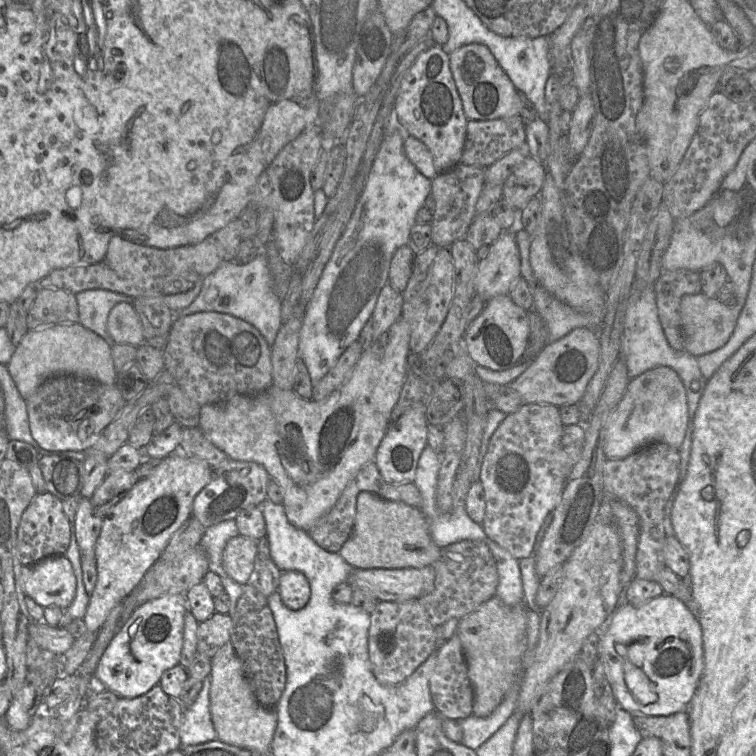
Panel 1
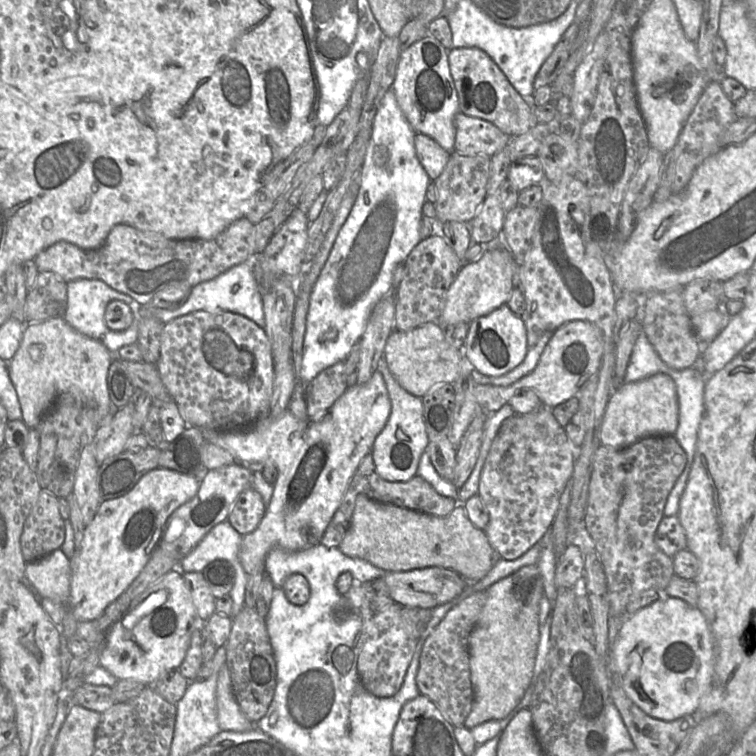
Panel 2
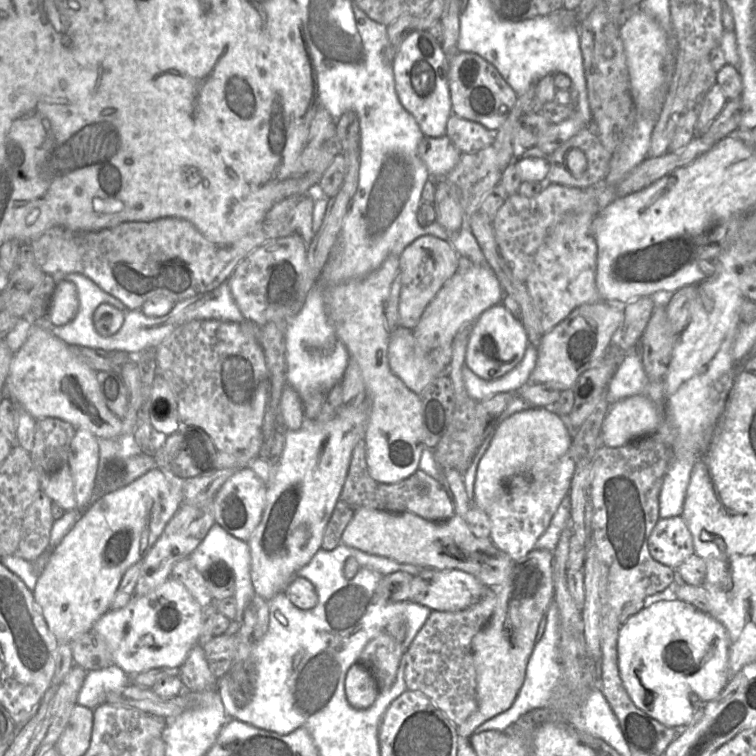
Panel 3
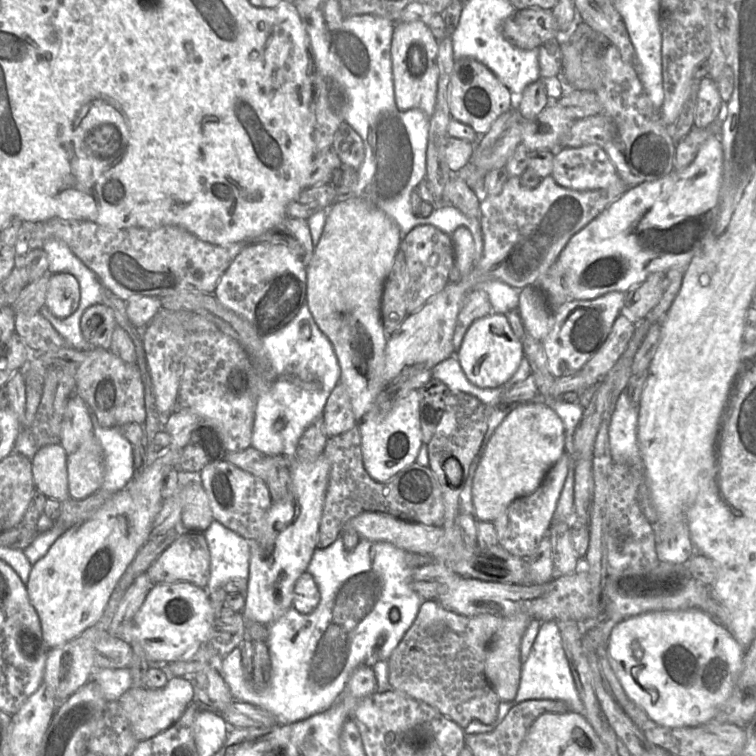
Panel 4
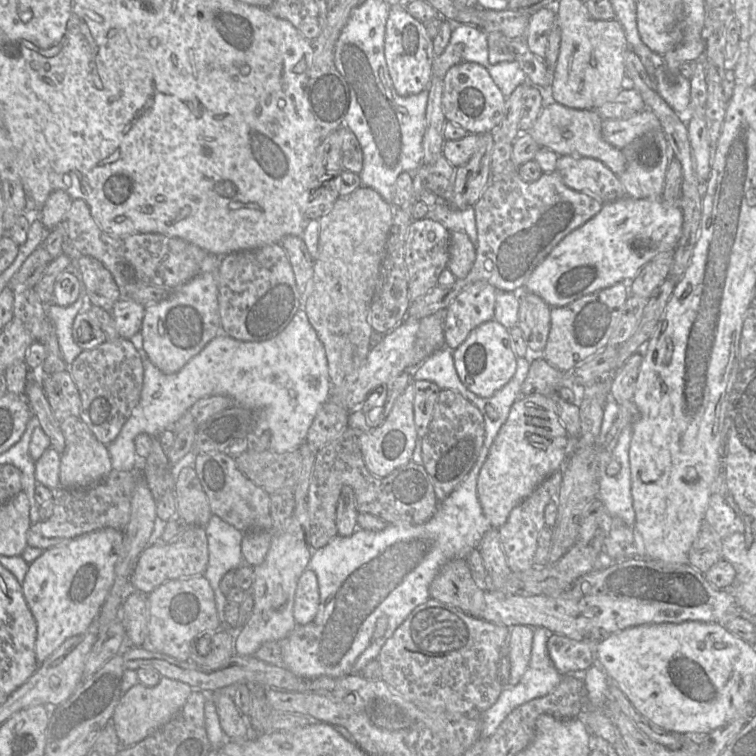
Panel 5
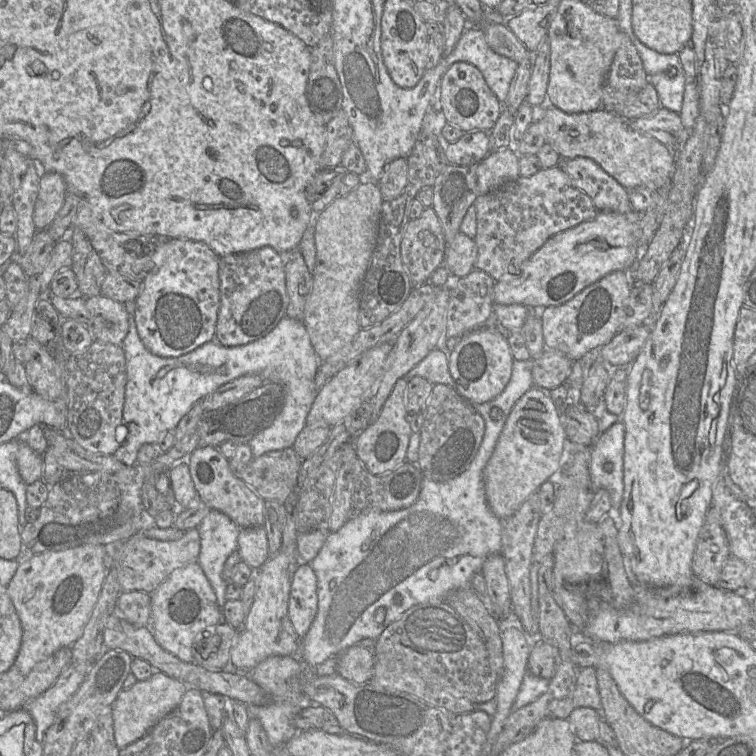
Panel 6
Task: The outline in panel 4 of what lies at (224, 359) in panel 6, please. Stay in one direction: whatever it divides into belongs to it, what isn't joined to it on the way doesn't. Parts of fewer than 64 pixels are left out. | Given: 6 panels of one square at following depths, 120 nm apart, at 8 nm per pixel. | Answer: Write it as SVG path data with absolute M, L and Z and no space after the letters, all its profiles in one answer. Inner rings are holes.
M305 302L297 315L282 329L261 337L266 368L255 366L256 403L251 446L266 455L285 455L288 459L294 459L301 436L322 415L330 394L340 382L339 363L331 342L319 329ZM92 416L93 434L104 455L104 481L101 489L114 494L127 487L134 477L133 445L118 428L104 428Z

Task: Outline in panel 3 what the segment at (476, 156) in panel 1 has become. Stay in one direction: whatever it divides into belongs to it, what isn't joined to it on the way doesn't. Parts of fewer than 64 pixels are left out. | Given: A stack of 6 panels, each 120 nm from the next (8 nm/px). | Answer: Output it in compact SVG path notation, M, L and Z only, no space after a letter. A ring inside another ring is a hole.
M452 113L447 120L446 135L462 153L466 153L492 145L495 131Z

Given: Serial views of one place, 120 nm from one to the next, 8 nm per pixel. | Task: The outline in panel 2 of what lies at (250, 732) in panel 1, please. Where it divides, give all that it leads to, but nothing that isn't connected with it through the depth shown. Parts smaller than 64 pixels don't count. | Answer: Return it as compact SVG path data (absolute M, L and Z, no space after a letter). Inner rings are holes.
M225 663L218 673L216 704L221 730L245 732L256 727L254 722L244 716L234 698L230 672Z

